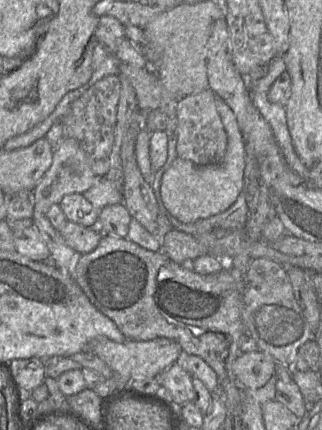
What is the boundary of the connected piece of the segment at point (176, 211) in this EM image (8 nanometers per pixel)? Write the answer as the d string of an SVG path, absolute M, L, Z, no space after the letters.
M215 95L215 103L227 135L223 159L216 164L197 166L189 160L177 157L162 176L160 191L163 204L172 216L183 223L224 212L243 190L246 152L242 133L234 112L226 102Z

